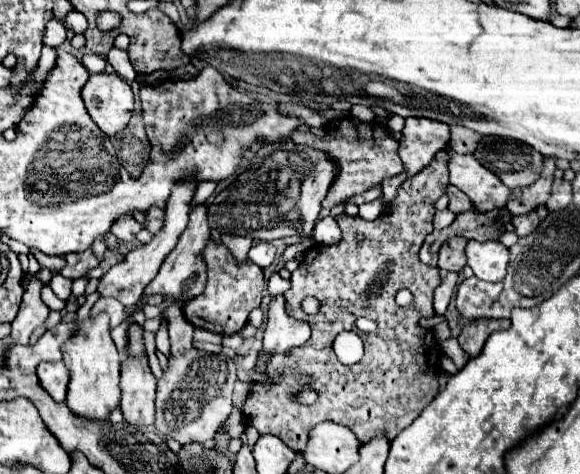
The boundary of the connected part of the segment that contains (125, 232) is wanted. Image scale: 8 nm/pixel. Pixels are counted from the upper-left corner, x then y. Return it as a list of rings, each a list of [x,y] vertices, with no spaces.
[[[119,216],[113,226],[111,226],[111,234],[121,240],[121,242],[131,242],[135,240],[135,234],[141,230],[141,224],[133,218],[133,216]]]

